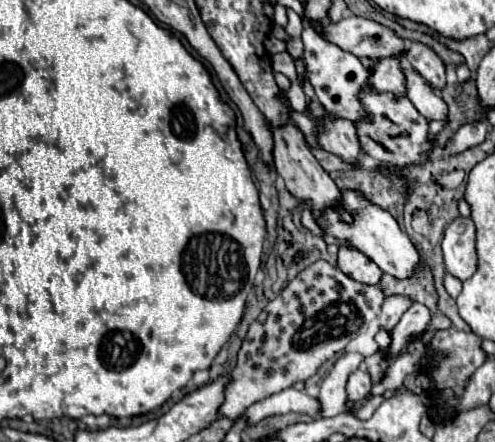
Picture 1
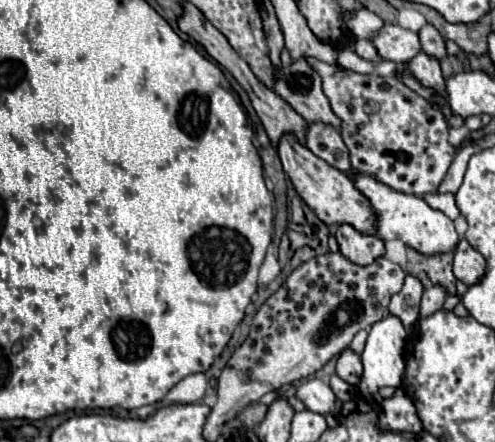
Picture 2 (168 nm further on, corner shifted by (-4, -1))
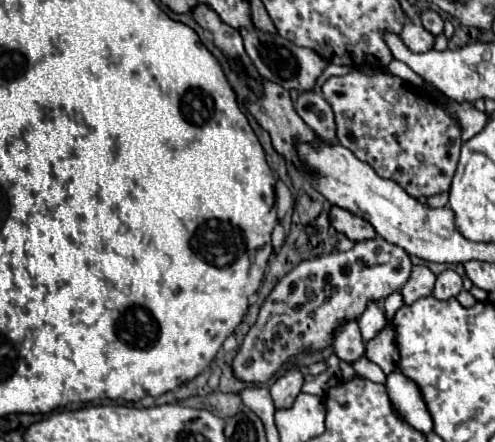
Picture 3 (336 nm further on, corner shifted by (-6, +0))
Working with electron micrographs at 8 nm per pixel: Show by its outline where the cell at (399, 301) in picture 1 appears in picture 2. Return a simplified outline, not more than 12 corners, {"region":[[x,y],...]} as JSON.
{"region":[[406,276],[388,312],[410,328],[418,320],[424,286]]}

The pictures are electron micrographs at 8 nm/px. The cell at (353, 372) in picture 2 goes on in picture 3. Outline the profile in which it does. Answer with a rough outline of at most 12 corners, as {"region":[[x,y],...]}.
{"region":[[358,321],[334,331],[334,353],[354,363],[366,349]]}

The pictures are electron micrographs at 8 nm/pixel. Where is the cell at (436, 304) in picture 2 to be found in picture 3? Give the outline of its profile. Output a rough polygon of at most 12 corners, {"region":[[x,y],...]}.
{"region":[[446,269],[434,287],[436,299],[450,299],[462,291],[462,277]]}

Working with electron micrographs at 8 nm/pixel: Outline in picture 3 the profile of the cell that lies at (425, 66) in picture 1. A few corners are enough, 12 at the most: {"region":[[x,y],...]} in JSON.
{"region":[[424,9],[422,25],[432,35],[442,33],[444,21],[436,11]]}

